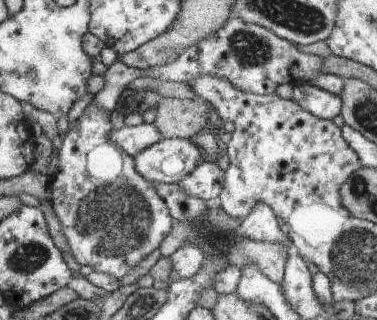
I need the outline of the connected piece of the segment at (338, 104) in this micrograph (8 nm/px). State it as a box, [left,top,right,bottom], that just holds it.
[292,82,342,119]

